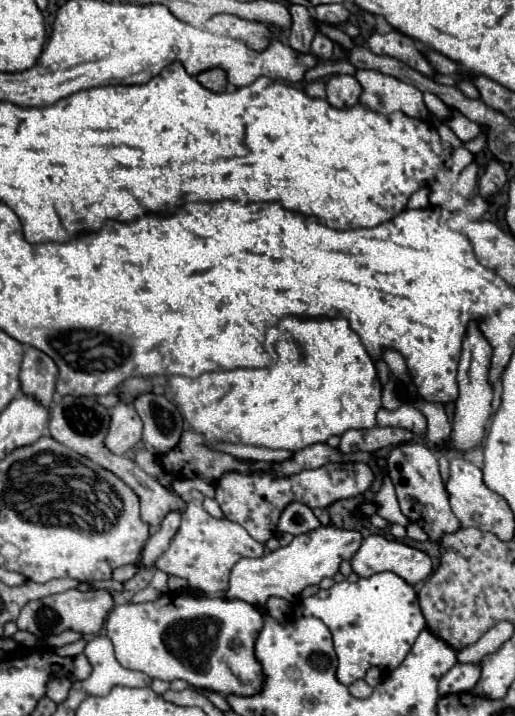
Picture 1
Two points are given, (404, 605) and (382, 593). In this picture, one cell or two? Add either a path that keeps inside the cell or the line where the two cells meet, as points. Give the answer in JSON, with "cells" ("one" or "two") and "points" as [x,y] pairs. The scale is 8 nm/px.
{"cells":"one","points":[[393,602]]}

